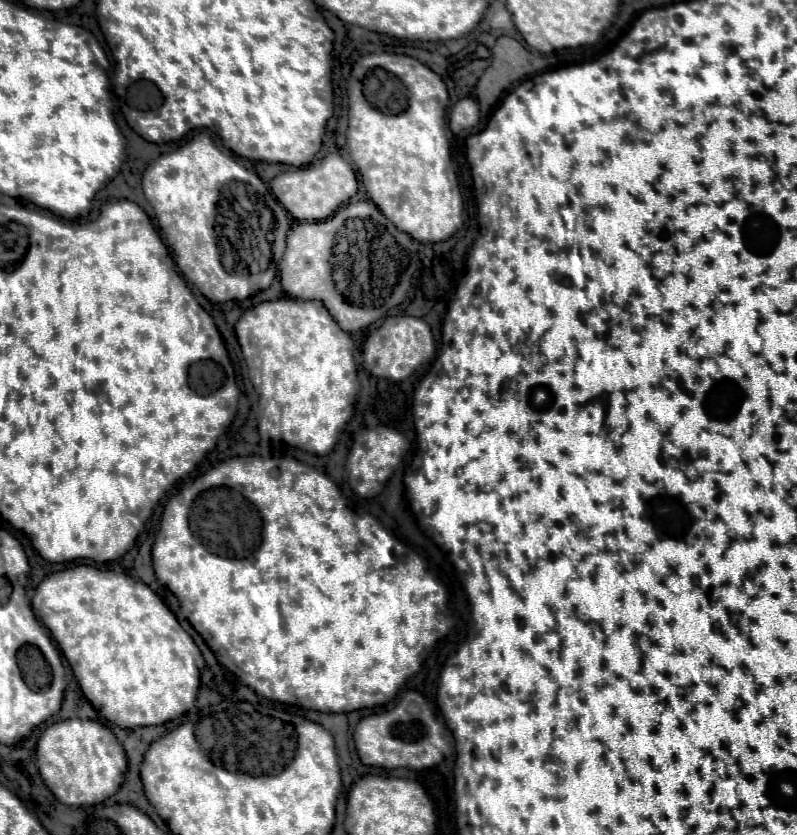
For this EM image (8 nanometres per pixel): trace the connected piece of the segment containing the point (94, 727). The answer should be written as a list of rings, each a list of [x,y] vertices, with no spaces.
[[[62,720],[48,726],[36,746],[36,764],[48,790],[58,802],[84,808],[94,806],[118,792],[126,774],[126,752],[110,728],[98,720]]]

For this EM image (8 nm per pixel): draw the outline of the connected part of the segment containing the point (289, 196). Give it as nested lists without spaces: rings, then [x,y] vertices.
[[[326,154],[320,162],[292,172],[282,172],[270,182],[270,190],[296,220],[326,220],[358,192],[352,166],[340,154]]]

